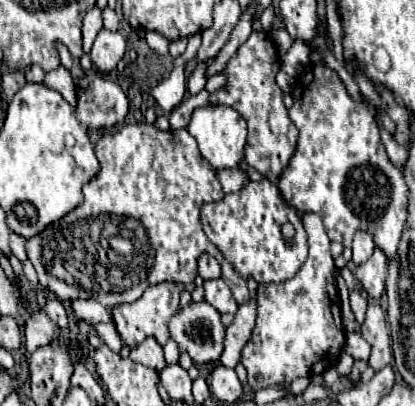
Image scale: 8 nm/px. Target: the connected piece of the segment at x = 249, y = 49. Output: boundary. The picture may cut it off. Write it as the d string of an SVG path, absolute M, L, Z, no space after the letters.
M251 32L251 36L239 46L237 54L229 60L225 68L227 84L219 92L213 92L209 98L209 102L221 102L225 106L233 106L247 120L249 134L243 160L271 182L277 182L281 178L291 156L295 154L299 138L299 130L291 122L287 108L283 104L283 92L275 84L277 70L279 70L279 56L269 34Z

